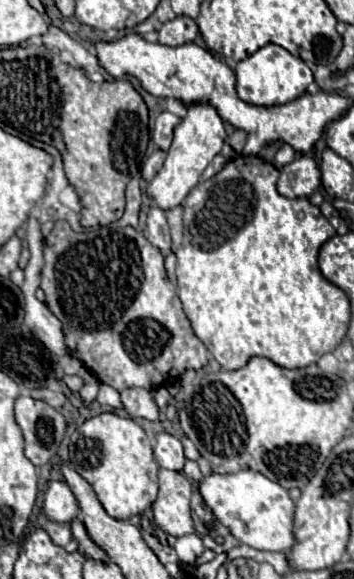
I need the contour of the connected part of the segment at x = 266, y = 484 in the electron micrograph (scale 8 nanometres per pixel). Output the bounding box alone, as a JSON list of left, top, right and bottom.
[199,471,295,553]

